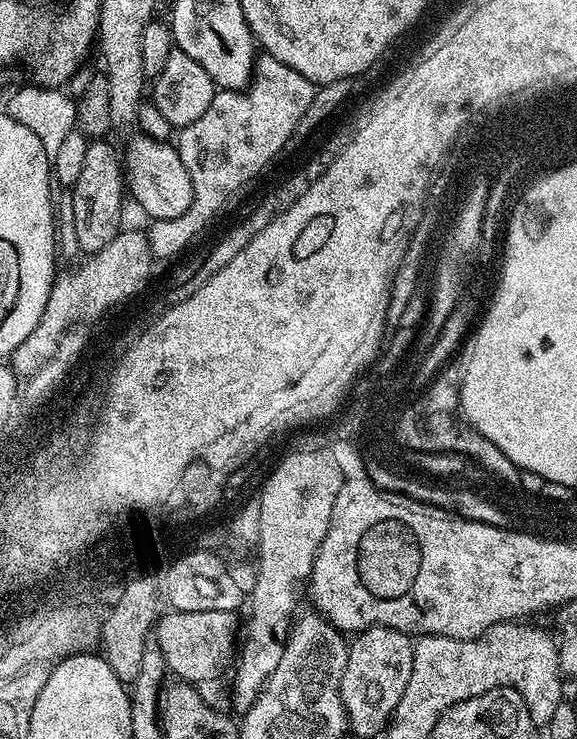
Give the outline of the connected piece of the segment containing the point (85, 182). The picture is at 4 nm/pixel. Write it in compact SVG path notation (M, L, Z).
M93 139L86 150L86 166L82 166L82 175L70 190L72 196L72 232L76 235L76 244L84 254L102 251L107 244L122 231L120 215L124 212L124 196L126 200L126 173L122 167L122 156L116 153L107 139Z

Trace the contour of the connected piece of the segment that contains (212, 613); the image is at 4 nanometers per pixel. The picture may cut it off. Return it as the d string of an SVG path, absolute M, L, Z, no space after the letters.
M168 610L165 616L163 613L154 624L154 644L164 655L169 673L184 682L208 680L218 675L227 666L228 659L230 664L238 648L236 618L236 612L222 610Z

